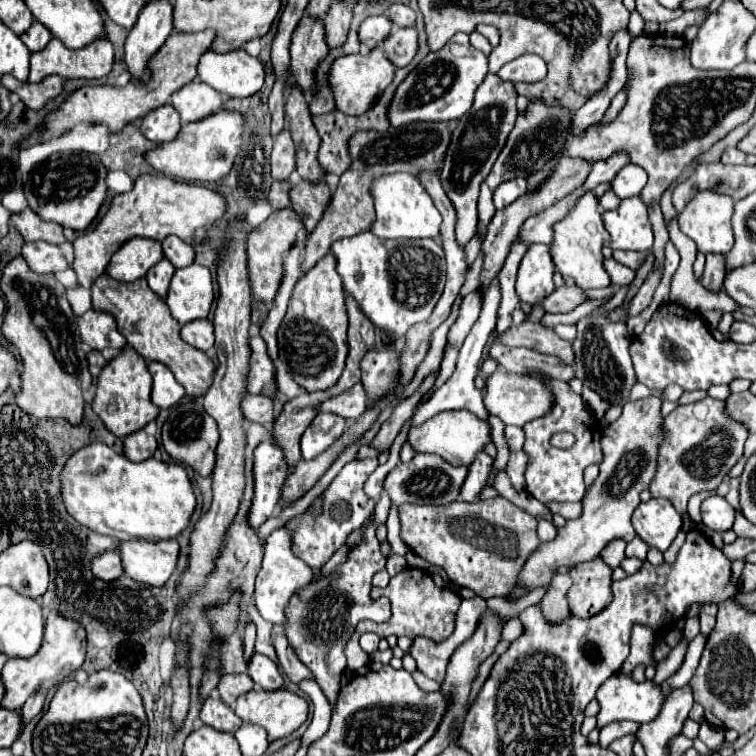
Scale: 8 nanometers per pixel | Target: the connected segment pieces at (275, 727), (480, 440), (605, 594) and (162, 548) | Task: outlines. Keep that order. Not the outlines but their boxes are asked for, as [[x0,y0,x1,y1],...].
[[235,689,307,741],[409,411,491,467],[567,557,613,617],[119,539,179,587]]

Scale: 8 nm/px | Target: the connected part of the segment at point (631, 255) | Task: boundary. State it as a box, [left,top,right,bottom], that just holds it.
[613,251,647,269]

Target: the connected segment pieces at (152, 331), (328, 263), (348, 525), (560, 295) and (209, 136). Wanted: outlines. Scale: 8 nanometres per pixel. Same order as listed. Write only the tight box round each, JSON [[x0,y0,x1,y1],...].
[[91,275,215,399],[277,253,347,391],[289,459,377,571],[539,285,591,313],[145,109,245,183]]

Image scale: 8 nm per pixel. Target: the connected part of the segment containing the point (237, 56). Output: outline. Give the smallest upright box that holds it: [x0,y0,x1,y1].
[199,51,265,97]

